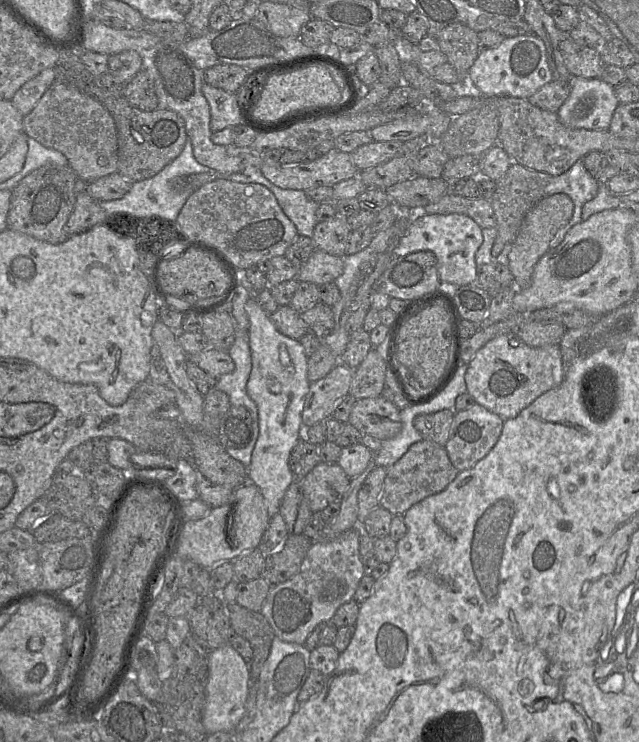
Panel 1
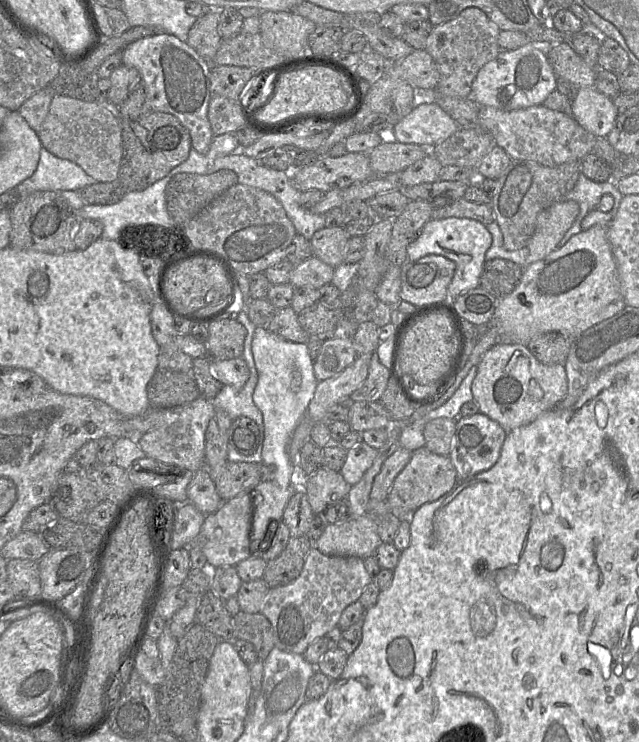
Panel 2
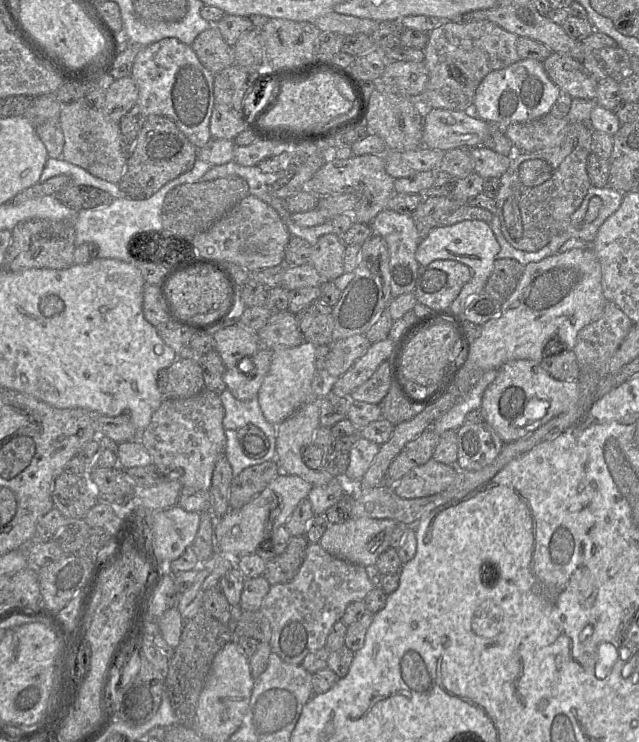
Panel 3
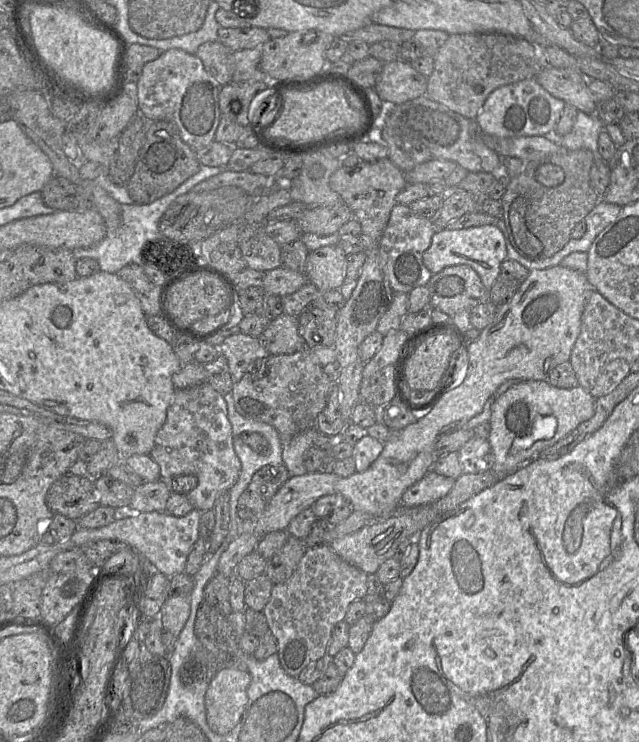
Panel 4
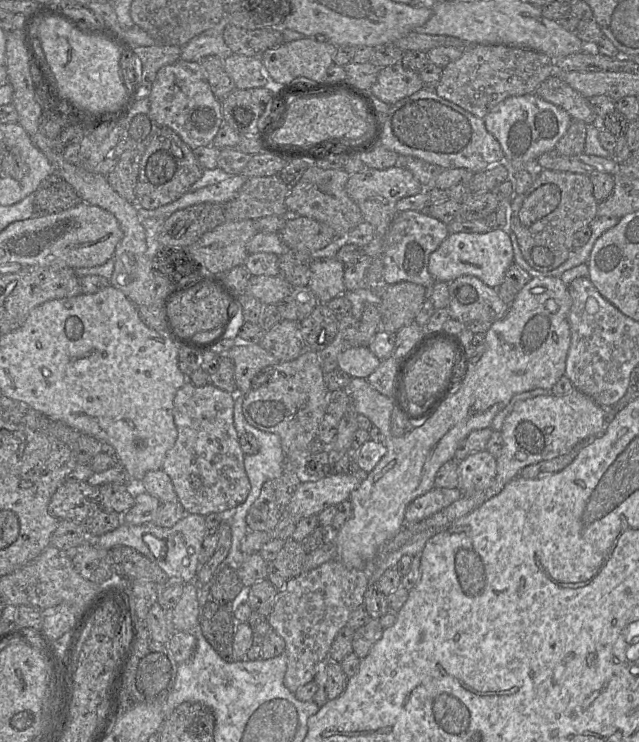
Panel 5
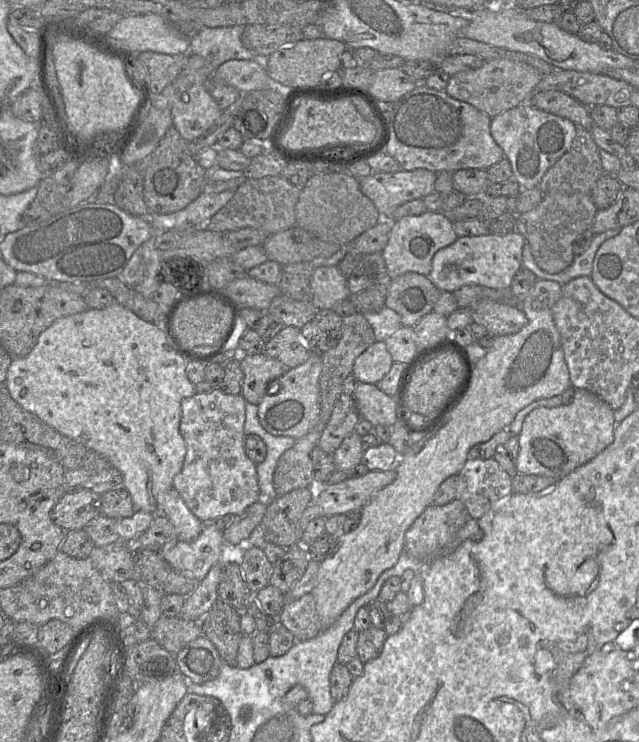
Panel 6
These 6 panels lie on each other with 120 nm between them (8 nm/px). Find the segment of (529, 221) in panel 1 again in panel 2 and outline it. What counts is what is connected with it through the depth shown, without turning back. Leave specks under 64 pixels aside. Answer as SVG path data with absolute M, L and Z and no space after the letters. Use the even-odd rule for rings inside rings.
M574 200L558 201L543 211L538 216L536 230L526 246L526 266L556 250L578 214L579 204Z

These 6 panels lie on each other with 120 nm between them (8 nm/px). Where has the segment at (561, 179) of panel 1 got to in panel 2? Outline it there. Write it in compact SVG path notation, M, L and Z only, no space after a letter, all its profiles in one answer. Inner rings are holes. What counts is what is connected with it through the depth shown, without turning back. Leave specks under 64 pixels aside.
M581 172L575 187L564 196L564 200L574 200L579 204L579 214L571 228L558 243L558 248L564 246L572 236L582 231L581 224L583 219L589 212L598 209L604 195L613 196L615 201L622 201L623 199L623 195L617 188L616 182L612 180L595 182Z

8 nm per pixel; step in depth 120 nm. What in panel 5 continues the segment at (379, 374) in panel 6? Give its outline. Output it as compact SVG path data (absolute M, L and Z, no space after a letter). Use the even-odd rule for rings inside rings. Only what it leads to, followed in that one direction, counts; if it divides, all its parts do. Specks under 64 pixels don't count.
M368 346L352 347L339 355L338 367L352 378L364 378L374 372L381 360Z

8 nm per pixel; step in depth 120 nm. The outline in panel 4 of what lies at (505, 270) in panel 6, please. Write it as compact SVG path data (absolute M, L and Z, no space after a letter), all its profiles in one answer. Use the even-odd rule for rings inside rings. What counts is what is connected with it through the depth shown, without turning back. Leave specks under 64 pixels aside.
M482 225L464 229L438 229L429 248L423 253L423 262L432 274L448 266L468 265L479 275L485 288L490 290L495 283L500 266L507 259L507 248L503 233L495 225Z

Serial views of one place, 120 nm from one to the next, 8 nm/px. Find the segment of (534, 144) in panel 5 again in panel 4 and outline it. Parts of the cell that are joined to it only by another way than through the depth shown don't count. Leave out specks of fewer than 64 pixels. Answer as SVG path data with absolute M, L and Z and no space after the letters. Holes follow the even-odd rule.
M536 78L494 90L476 117L479 131L497 137L552 136L566 103L553 97Z

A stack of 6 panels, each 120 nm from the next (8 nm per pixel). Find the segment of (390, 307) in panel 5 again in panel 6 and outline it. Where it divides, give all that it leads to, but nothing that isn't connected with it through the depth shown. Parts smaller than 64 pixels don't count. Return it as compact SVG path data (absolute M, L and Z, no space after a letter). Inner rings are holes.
M407 272L390 281L385 306L400 316L402 326L414 327L422 317L433 311L439 293L429 276Z

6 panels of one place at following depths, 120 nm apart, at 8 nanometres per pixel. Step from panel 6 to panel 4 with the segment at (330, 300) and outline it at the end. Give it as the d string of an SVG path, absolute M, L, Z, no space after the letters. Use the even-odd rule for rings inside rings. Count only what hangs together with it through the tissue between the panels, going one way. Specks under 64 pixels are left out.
M338 245L323 246L309 252L305 274L318 290L339 290L346 279L346 255Z

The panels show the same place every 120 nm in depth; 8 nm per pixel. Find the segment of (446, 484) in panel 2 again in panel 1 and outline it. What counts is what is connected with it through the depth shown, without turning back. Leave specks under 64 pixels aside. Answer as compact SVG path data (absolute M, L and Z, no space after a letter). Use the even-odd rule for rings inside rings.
M422 439L412 444L407 452L387 469L379 505L393 516L403 515L414 504L443 491L455 479L458 472L443 446Z

